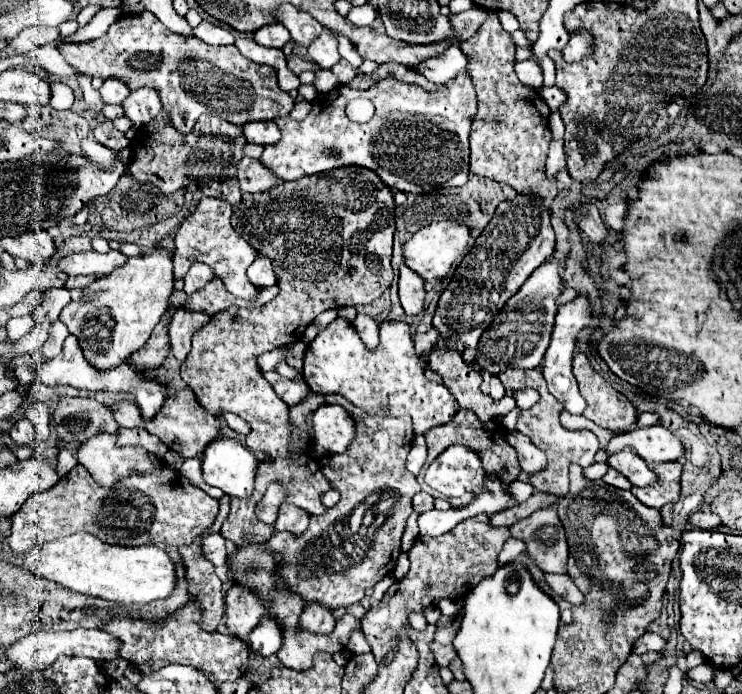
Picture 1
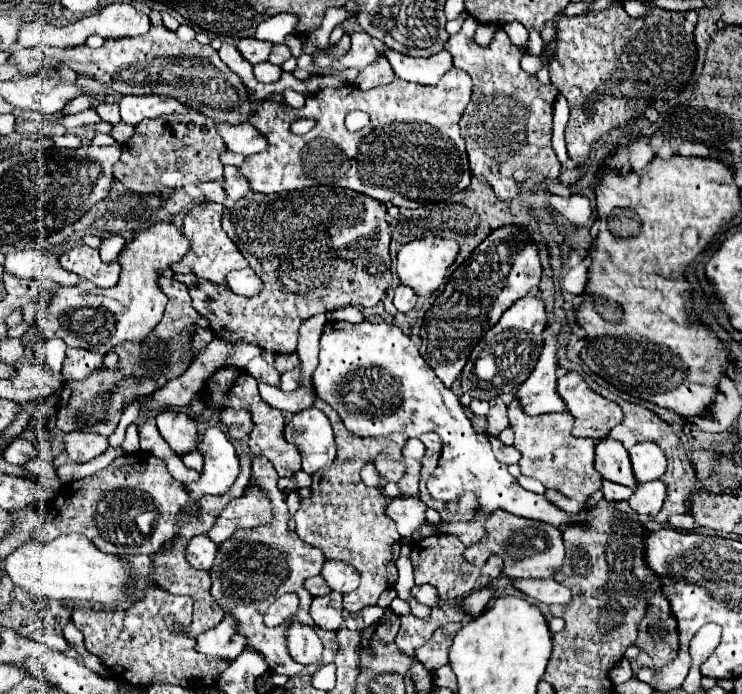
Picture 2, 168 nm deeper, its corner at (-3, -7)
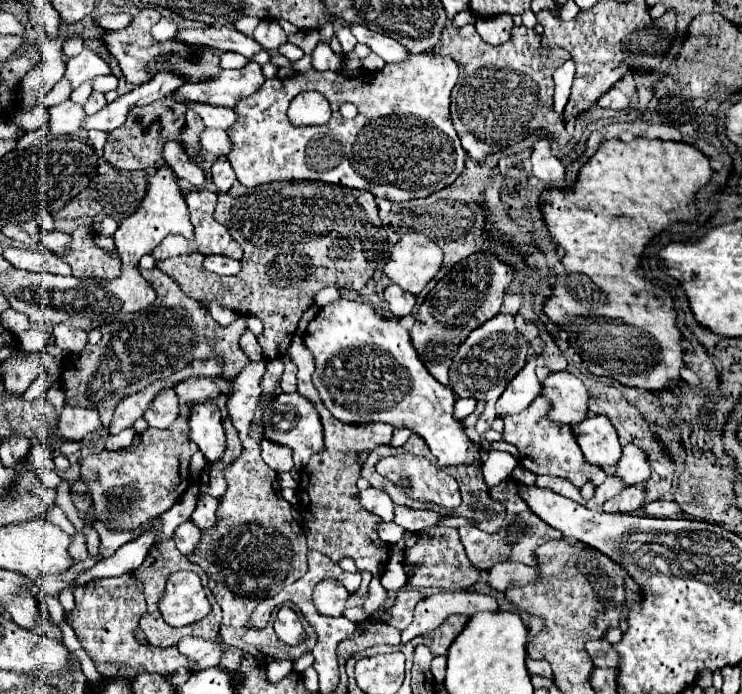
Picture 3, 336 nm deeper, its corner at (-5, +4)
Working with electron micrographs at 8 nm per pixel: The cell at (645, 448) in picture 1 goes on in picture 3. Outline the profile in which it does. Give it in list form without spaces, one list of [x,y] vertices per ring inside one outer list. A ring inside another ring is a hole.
[[[625,444],[623,446],[623,454],[619,458],[619,462],[609,470],[613,476],[617,476],[619,480],[625,482],[625,486],[633,486],[633,484],[641,484],[649,478],[651,470],[647,464],[645,454],[635,448],[633,444]]]

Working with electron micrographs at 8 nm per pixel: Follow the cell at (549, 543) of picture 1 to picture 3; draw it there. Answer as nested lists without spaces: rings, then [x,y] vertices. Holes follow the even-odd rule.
[[[505,478],[501,484],[493,486],[491,496],[493,496],[493,500],[503,502],[505,508],[507,508],[503,528],[495,534],[485,534],[485,532],[481,532],[473,526],[459,528],[459,536],[461,536],[461,542],[465,546],[467,558],[471,560],[471,564],[477,570],[487,570],[487,568],[491,568],[491,564],[497,564],[497,562],[503,562],[503,560],[515,560],[515,562],[521,562],[521,564],[527,564],[527,566],[535,566],[535,548],[539,548],[541,544],[545,544],[549,540],[559,540],[561,532],[543,524],[543,520],[539,520],[531,512],[531,508],[525,504],[525,500],[519,494],[519,484],[513,478]]]

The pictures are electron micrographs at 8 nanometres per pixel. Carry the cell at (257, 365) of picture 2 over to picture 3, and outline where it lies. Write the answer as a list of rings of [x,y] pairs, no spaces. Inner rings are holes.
[[[245,330],[245,332],[243,332],[243,336],[239,338],[239,346],[241,346],[241,350],[243,350],[251,360],[263,360],[259,342],[257,342],[257,338],[255,338],[255,334],[253,334],[251,330]]]

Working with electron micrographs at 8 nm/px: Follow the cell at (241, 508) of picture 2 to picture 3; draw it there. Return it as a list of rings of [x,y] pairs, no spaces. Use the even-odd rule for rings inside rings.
[[[203,494],[197,502],[197,508],[193,510],[191,514],[191,522],[197,526],[197,528],[211,528],[211,524],[215,524],[215,508],[217,508],[217,498],[209,496],[209,494]]]

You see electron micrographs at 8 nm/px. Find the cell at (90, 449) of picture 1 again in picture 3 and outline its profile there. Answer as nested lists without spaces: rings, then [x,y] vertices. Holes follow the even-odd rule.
[[[65,404],[59,418],[59,432],[65,440],[83,440],[101,428],[99,414],[93,408],[73,408]]]

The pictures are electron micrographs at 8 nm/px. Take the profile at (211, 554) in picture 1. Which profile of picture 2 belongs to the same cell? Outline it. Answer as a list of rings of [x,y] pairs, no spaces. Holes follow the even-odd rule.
[[[197,535],[187,543],[187,559],[189,565],[195,569],[209,571],[217,557],[217,545],[207,535]]]

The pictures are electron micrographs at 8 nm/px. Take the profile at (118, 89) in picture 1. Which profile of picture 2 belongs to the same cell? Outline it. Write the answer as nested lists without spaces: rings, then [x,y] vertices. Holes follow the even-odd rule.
[[[101,103],[101,105],[97,105],[95,111],[99,113],[99,117],[103,121],[109,121],[113,125],[121,121],[121,117],[119,117],[119,105],[117,103]]]

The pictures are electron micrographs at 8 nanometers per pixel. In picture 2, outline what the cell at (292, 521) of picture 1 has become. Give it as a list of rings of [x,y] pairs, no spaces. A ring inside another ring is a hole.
[[[255,457],[253,459],[253,479],[251,483],[257,483],[259,487],[265,487],[269,499],[273,499],[273,513],[275,519],[271,525],[265,527],[255,527],[255,529],[245,529],[237,531],[231,539],[219,545],[219,553],[213,565],[213,571],[209,571],[213,587],[211,593],[217,599],[217,603],[223,607],[225,613],[233,613],[237,619],[237,631],[247,637],[247,647],[261,651],[269,663],[269,671],[277,671],[279,675],[313,675],[319,667],[333,663],[336,653],[339,651],[337,642],[337,631],[323,631],[312,621],[309,610],[312,601],[308,601],[306,595],[311,595],[304,587],[305,577],[321,575],[321,567],[325,563],[323,553],[317,547],[311,547],[309,543],[303,543],[295,531],[287,527],[289,523],[289,509],[285,505],[285,495],[277,489],[277,471],[265,457]],[[273,585],[279,585],[277,591],[271,591]],[[285,591],[295,592],[300,600],[300,608],[296,619],[308,624],[319,635],[319,639],[324,644],[319,663],[315,665],[301,665],[297,663],[289,651],[287,651],[287,639],[285,639],[285,629],[269,629],[263,623],[263,615],[269,607],[269,601],[275,601],[281,597]]]

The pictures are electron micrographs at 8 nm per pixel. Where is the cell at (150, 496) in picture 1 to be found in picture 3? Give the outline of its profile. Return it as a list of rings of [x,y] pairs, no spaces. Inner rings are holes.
[[[187,378],[175,384],[175,392],[179,398],[179,416],[173,426],[165,430],[147,428],[133,438],[131,446],[119,452],[101,450],[97,454],[89,454],[81,462],[83,482],[77,482],[73,492],[87,492],[93,500],[93,516],[113,532],[133,530],[139,524],[161,516],[191,484],[189,458],[199,448],[187,440],[187,412],[195,402],[209,400],[211,396],[217,398],[219,388],[211,378]]]

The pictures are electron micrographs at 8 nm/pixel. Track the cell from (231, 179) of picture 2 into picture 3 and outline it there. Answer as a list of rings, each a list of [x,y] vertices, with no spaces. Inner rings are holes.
[[[227,158],[215,160],[215,164],[211,166],[211,180],[219,192],[227,192],[237,182],[235,172],[231,172],[231,166],[227,164]]]

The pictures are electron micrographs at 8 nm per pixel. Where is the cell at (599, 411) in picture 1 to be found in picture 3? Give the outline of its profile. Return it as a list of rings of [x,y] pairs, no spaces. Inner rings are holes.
[[[551,372],[543,382],[541,394],[551,402],[547,418],[559,424],[577,424],[587,416],[587,388],[569,372]]]

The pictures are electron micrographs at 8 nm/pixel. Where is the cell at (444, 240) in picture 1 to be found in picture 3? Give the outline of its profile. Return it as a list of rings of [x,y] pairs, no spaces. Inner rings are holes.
[[[405,234],[393,246],[383,274],[417,296],[439,272],[441,260],[443,252],[433,240],[423,234]]]

